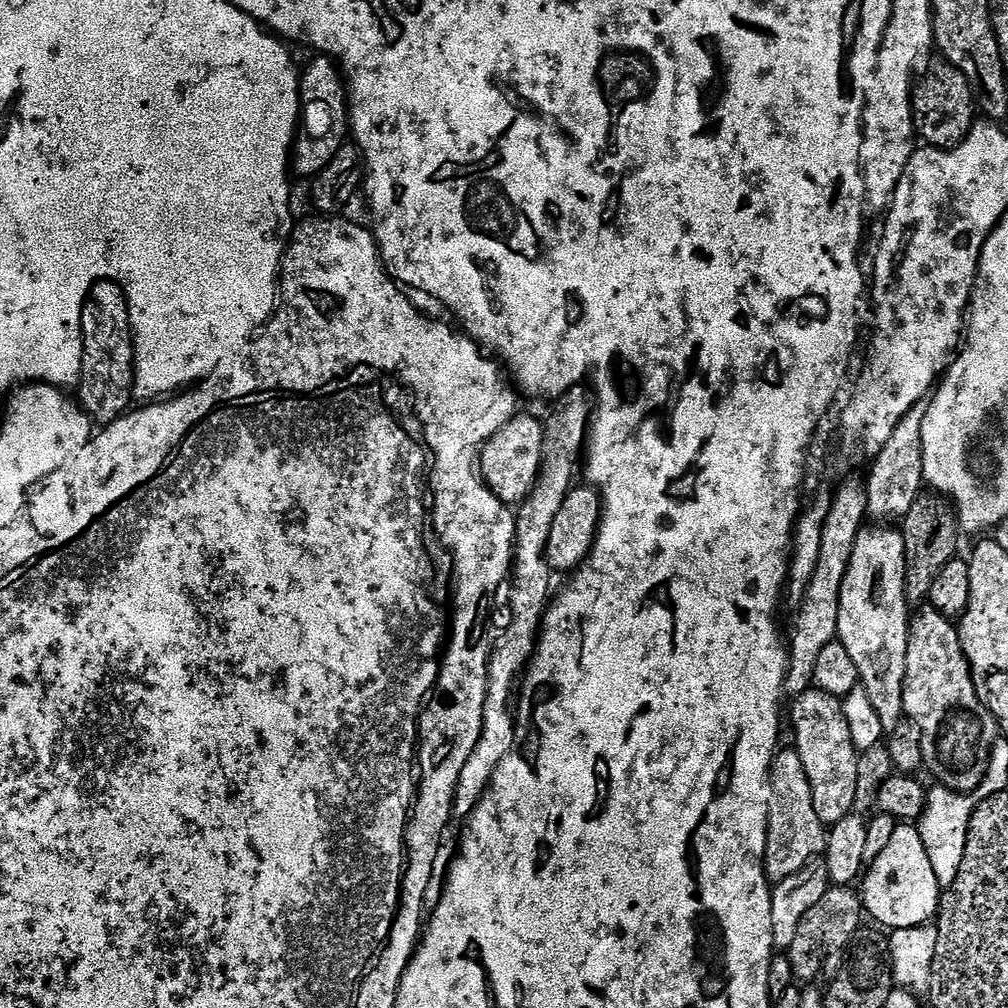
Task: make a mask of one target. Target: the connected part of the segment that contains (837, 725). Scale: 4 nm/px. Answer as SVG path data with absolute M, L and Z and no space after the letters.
M813 686L795 697L792 704L792 716L796 719L794 749L801 756L806 777L810 780L814 811L825 826L833 826L854 812L858 783L859 755L851 741L850 723L843 713L843 699Z

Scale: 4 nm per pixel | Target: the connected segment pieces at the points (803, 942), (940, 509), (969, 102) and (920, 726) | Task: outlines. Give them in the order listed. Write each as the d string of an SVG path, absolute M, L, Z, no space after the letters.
M844 886L829 887L821 901L802 918L801 925L794 934L796 966L793 974L799 983L810 984L816 981L814 979L821 974L830 958L840 957L859 930L862 918L864 919L863 899L854 890Z
M921 494L902 520L906 546L906 590L909 601L924 602L929 599L933 577L957 555L956 543L962 533L953 505L939 494Z
M929 63L928 73L915 81L912 89L912 119L916 122L919 139L925 145L947 150L958 147L968 137L968 131L977 119L978 109L966 74L962 74L962 70L953 64L939 63Z
M929 604L919 608L917 613L913 613L908 627L906 678L903 682L905 717L919 732L923 767L932 771L936 782L952 792L972 794L984 783L988 763L992 760L992 748L998 739L998 725L977 694L957 625Z

